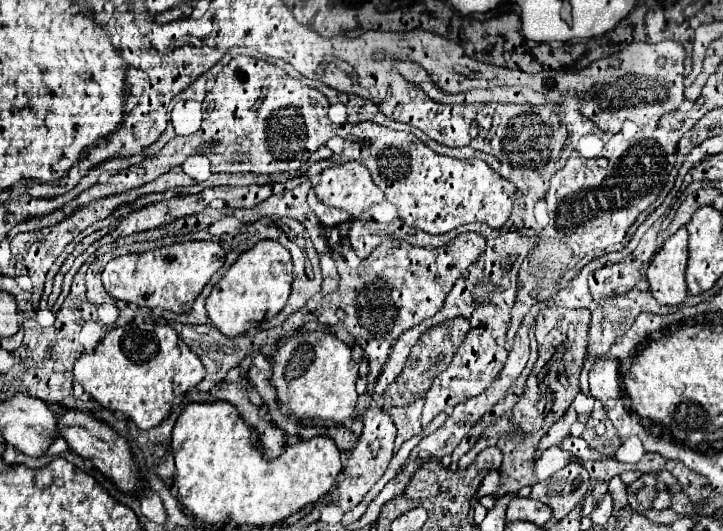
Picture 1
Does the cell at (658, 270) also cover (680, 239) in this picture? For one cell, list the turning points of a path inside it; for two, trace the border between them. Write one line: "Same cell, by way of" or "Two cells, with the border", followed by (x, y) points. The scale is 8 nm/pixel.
Same cell, by way of (671, 255)

